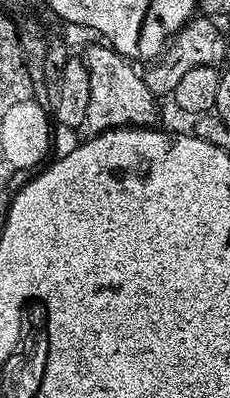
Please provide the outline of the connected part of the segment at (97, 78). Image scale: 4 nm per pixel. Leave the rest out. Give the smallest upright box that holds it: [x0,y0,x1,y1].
[81,42,157,133]

